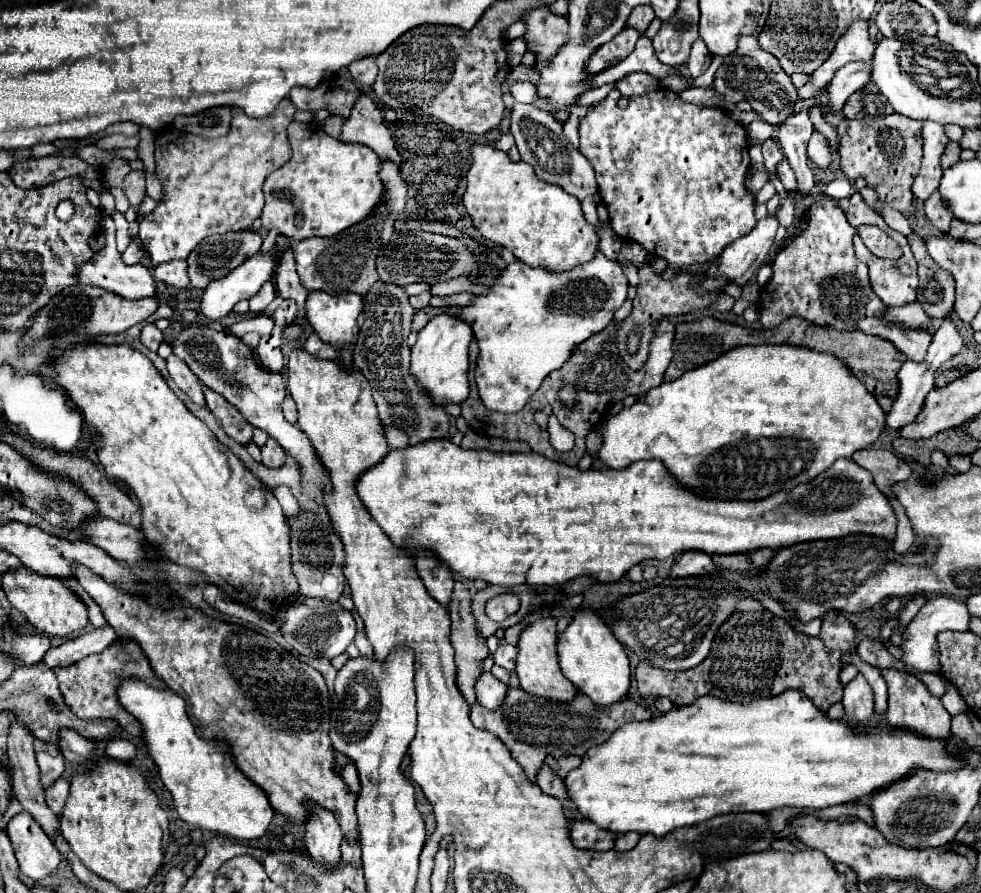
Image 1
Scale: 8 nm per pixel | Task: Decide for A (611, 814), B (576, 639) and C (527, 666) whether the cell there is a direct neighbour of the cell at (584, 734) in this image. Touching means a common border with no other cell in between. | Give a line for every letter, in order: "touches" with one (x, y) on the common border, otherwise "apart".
A: touches (604, 741)
B: touches (598, 703)
C: touches (548, 697)

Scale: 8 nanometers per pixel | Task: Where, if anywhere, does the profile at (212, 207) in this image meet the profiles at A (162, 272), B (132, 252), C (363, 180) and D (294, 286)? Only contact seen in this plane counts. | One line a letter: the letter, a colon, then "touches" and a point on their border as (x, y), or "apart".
A: touches (169, 260)
B: touches (140, 245)
C: touches (277, 168)
D: apart

